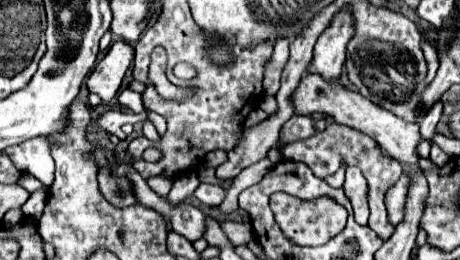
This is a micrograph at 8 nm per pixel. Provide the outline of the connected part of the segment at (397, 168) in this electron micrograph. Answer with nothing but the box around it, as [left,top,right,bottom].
[283,125,403,241]

